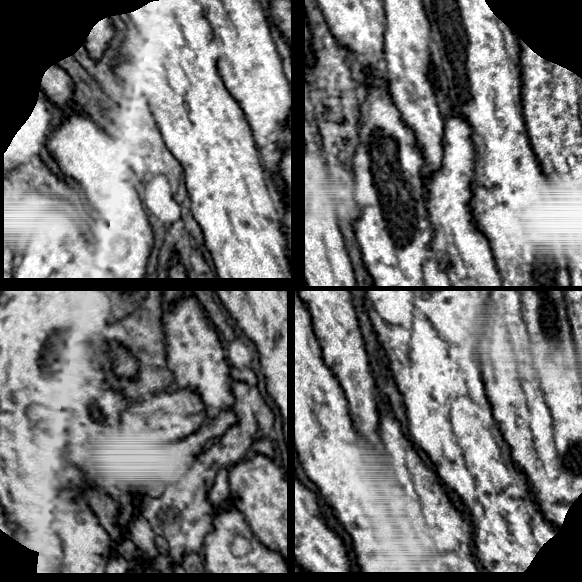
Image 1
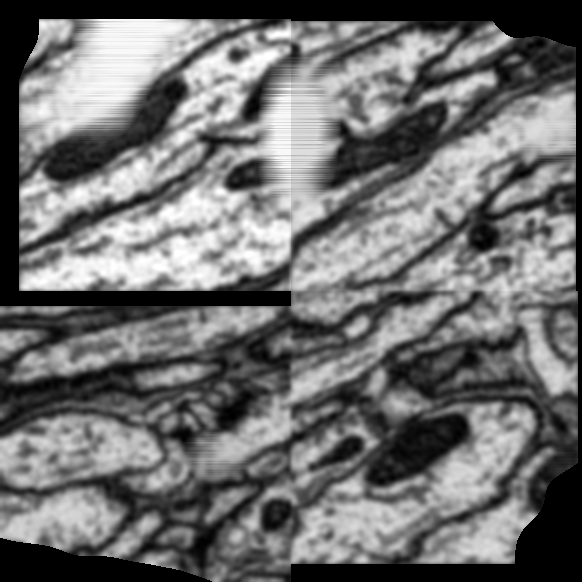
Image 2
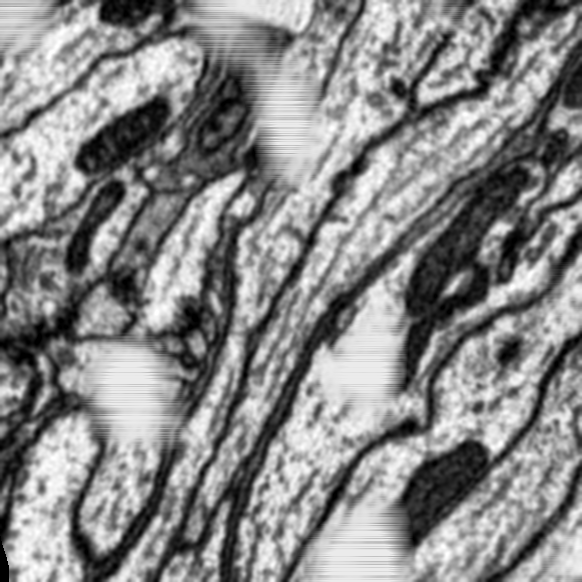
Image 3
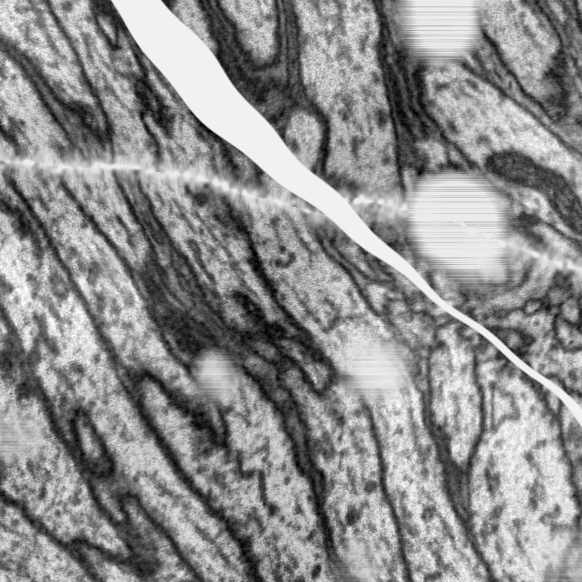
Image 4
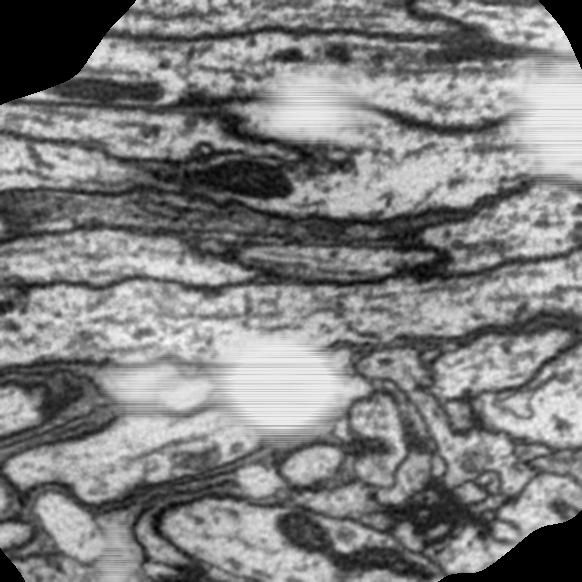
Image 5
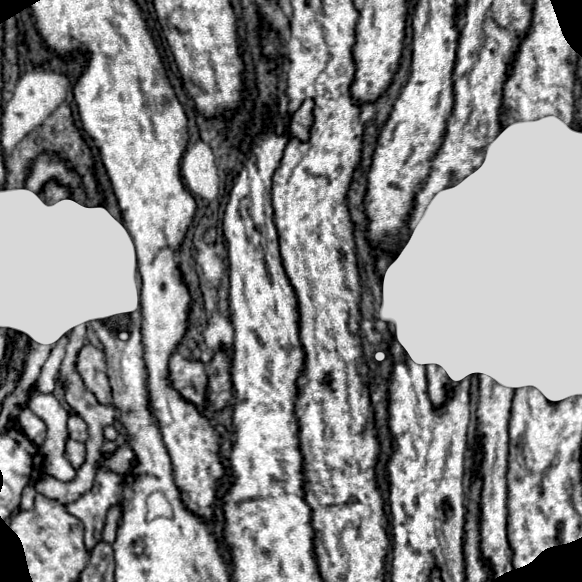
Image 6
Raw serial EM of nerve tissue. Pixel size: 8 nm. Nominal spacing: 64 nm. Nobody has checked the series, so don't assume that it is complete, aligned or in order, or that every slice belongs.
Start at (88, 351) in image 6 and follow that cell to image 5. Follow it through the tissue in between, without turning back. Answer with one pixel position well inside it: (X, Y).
(379, 418)

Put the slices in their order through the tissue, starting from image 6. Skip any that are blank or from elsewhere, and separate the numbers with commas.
6, 4, 5, 1, 3, 2

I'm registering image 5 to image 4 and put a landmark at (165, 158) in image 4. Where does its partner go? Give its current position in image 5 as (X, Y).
(112, 286)

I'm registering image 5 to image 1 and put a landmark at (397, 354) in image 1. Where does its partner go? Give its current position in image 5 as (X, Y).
(398, 213)

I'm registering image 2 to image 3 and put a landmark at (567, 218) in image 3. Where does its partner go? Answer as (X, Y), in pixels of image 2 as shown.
(399, 66)

